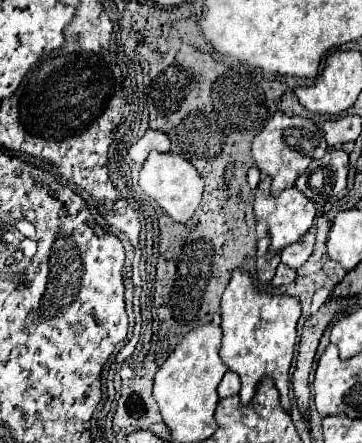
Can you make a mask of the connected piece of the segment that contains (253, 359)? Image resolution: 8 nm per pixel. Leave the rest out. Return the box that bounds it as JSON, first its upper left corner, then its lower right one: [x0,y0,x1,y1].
[220,269,300,411]

